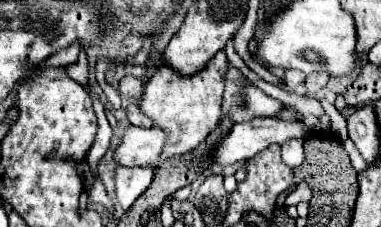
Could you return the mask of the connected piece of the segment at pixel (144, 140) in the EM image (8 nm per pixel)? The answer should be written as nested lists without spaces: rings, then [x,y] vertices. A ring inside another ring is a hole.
[[[129,127],[125,137],[121,139],[115,161],[119,165],[155,165],[161,159],[163,143],[167,141],[167,133],[159,127]]]

